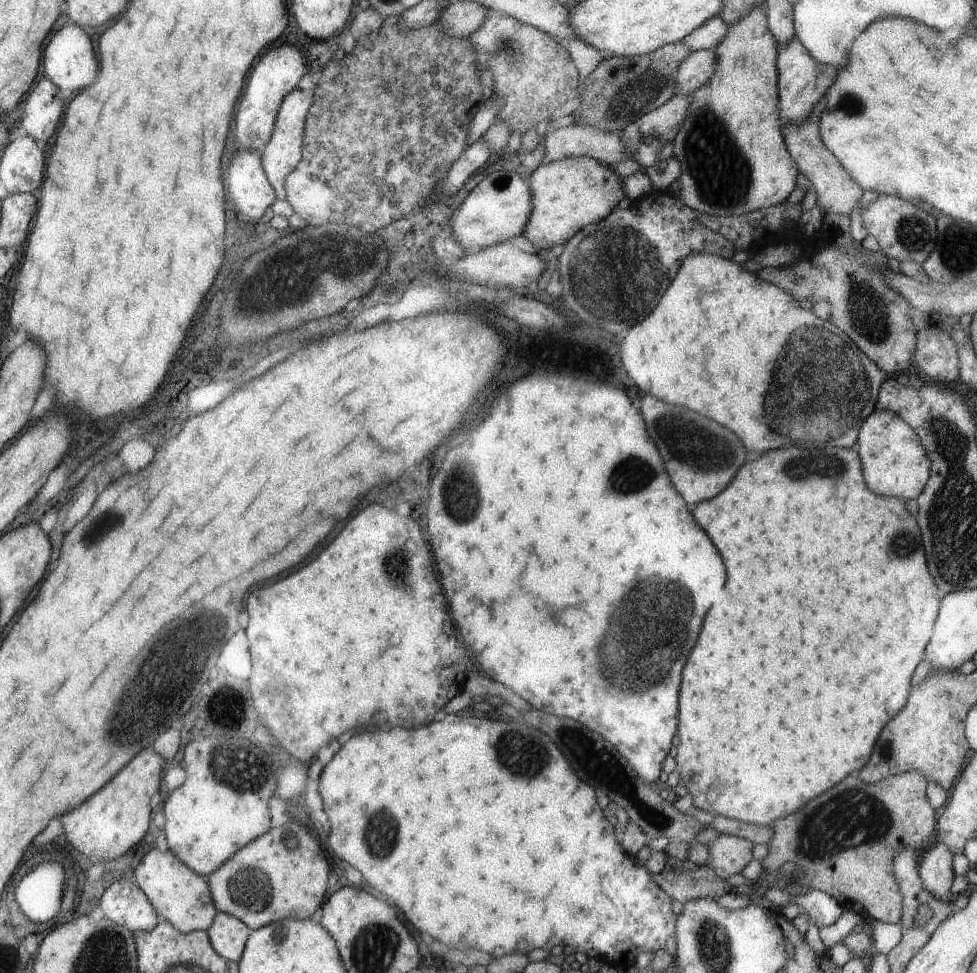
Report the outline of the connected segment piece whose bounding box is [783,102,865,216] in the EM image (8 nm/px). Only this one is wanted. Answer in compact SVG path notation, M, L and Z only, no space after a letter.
M820 102L806 122L796 125L784 124L783 135L788 152L792 155L800 172L812 182L817 192L817 204L822 206L823 214L851 216L852 210L864 194L864 189L848 174L847 170L838 162L832 151L824 146L821 137L821 114L825 111L825 102Z

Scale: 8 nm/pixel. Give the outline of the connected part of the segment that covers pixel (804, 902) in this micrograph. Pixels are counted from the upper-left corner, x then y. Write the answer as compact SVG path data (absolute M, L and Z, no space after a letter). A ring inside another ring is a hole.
M818 889L806 892L803 896L792 897L791 903L802 906L810 922L818 927L834 924L845 909L836 898Z

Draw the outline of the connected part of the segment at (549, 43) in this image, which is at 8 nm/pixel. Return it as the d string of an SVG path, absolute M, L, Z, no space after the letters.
M490 11L488 18L480 28L467 39L471 42L477 56L477 70L480 76L485 70L492 74L493 92L503 101L494 122L506 122L511 135L518 130L523 136L530 128L540 122L549 121L554 111L564 102L568 102L580 94L582 78L568 51L558 44L548 33L535 26L520 22L517 18Z

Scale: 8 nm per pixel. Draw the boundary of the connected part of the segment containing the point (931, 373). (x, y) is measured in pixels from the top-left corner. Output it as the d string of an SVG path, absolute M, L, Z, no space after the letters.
M936 324L918 327L914 362L920 379L949 385L960 376L960 359L956 341Z

